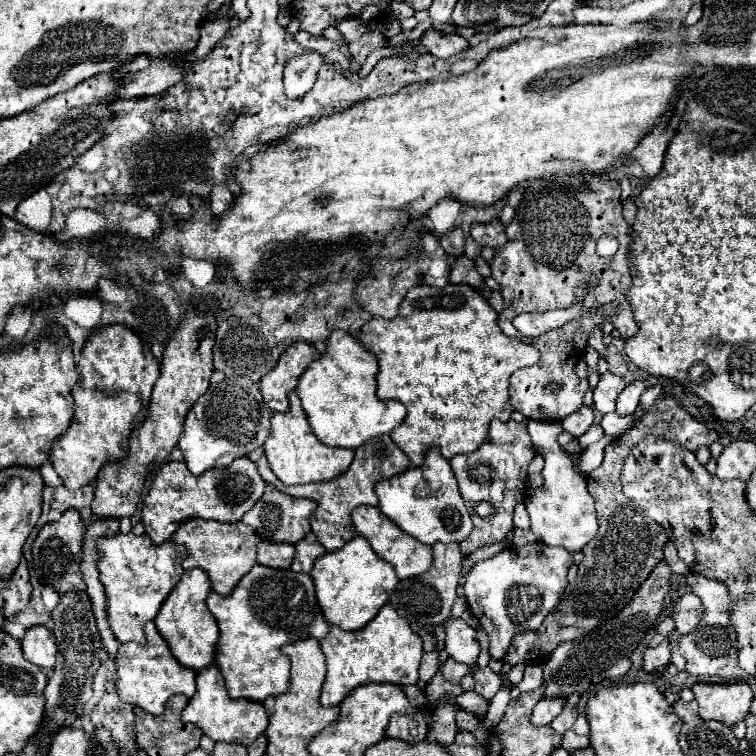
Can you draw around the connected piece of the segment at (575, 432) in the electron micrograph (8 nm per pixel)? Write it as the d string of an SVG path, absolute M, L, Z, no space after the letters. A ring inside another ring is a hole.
M581 406L581 410L577 410L575 414L567 416L561 422L563 430L567 430L573 438L579 438L583 432L587 432L591 424L593 424L593 410L587 406Z

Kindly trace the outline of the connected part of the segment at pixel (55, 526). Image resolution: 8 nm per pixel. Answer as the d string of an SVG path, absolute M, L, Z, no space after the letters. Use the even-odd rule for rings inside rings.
M67 510L57 522L45 524L33 542L33 566L39 574L39 580L55 588L59 594L65 594L71 590L85 592L87 588L85 588L85 582L79 570L83 540L85 540L85 524L79 512L75 510Z

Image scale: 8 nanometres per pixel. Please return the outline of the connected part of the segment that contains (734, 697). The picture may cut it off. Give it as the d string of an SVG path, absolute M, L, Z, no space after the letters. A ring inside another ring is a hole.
M745 682L737 684L703 684L691 686L695 700L699 702L699 714L705 720L719 720L727 726L743 720L753 700L753 690Z

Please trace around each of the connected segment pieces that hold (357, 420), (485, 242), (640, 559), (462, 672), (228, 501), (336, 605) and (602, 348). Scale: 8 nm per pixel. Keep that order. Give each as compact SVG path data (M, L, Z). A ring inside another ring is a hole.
M345 330L331 332L325 354L303 372L297 384L297 396L301 398L307 420L323 444L355 450L373 436L391 434L405 420L401 402L379 400L375 396L377 372L377 358L357 338Z
M493 220L491 224L471 224L469 234L475 242L479 242L481 246L489 246L489 248L501 248L507 242L505 228L501 226L499 220Z
M615 442L615 450L611 450L611 444L609 444L605 448L605 458L603 458L601 466L595 468L587 476L587 488L589 488L589 494L595 498L595 508L599 514L599 532L597 532L595 540L591 540L583 548L585 558L579 564L579 574L577 574L575 582L565 590L555 612L551 612L545 618L545 624L541 624L541 628L537 632L528 632L523 636L517 634L513 638L513 644L509 648L505 662L519 664L519 662L529 662L529 660L545 660L557 644L561 644L565 640L575 640L575 638L583 636L585 632L597 628L605 620L613 618L633 598L633 594L639 590L639 586L651 574L651 570L663 558L663 546L669 540L667 532L655 520L649 520L645 514L627 514L627 504L623 504L623 492L621 492L621 464L623 464L621 446L617 446L617 442Z
M447 658L447 662L443 664L443 676L445 680L449 680L451 684L461 684L461 678L467 676L471 672L469 666L455 662L453 658Z
M237 458L229 468L211 468L201 476L193 476L185 462L167 462L155 476L143 502L141 520L145 524L145 534L153 544L163 544L173 536L177 526L191 518L239 522L241 516L261 498L263 488L265 482L249 458Z
M355 536L341 550L325 552L325 556L317 558L311 578L325 618L329 624L341 626L343 630L355 630L373 620L379 608L389 602L389 596L399 582L393 566L381 560L363 536Z
M595 328L595 330L591 332L591 336L589 336L589 346L591 346L601 358L607 356L607 346L603 344L603 332L601 332L601 328Z

